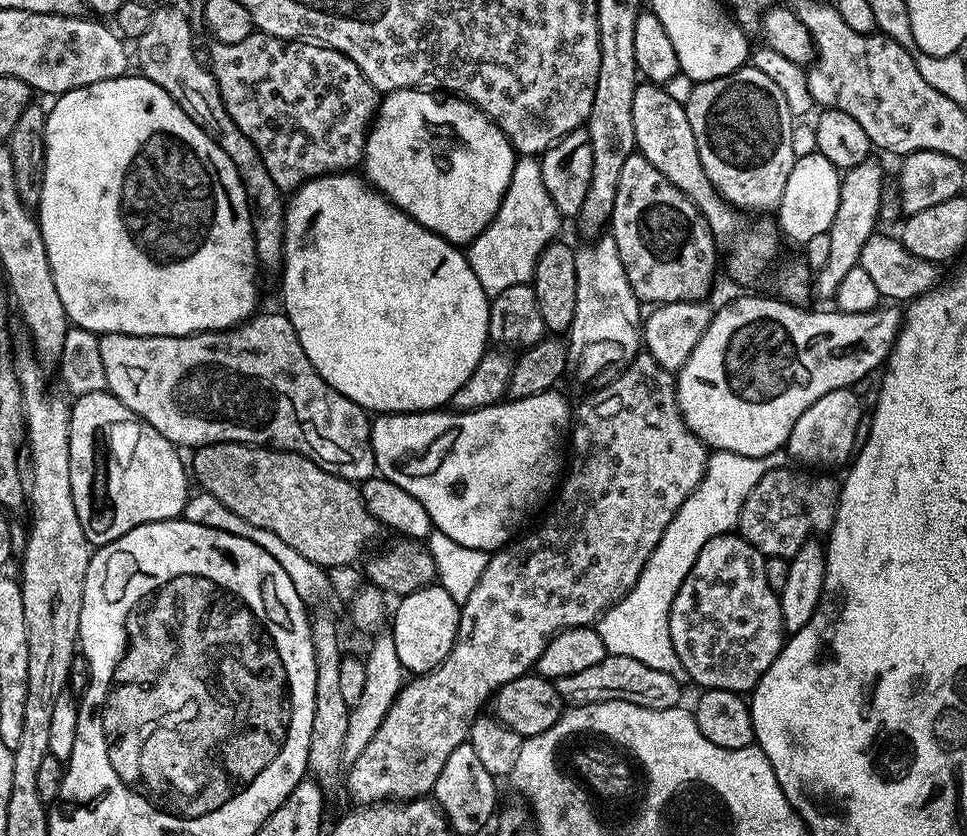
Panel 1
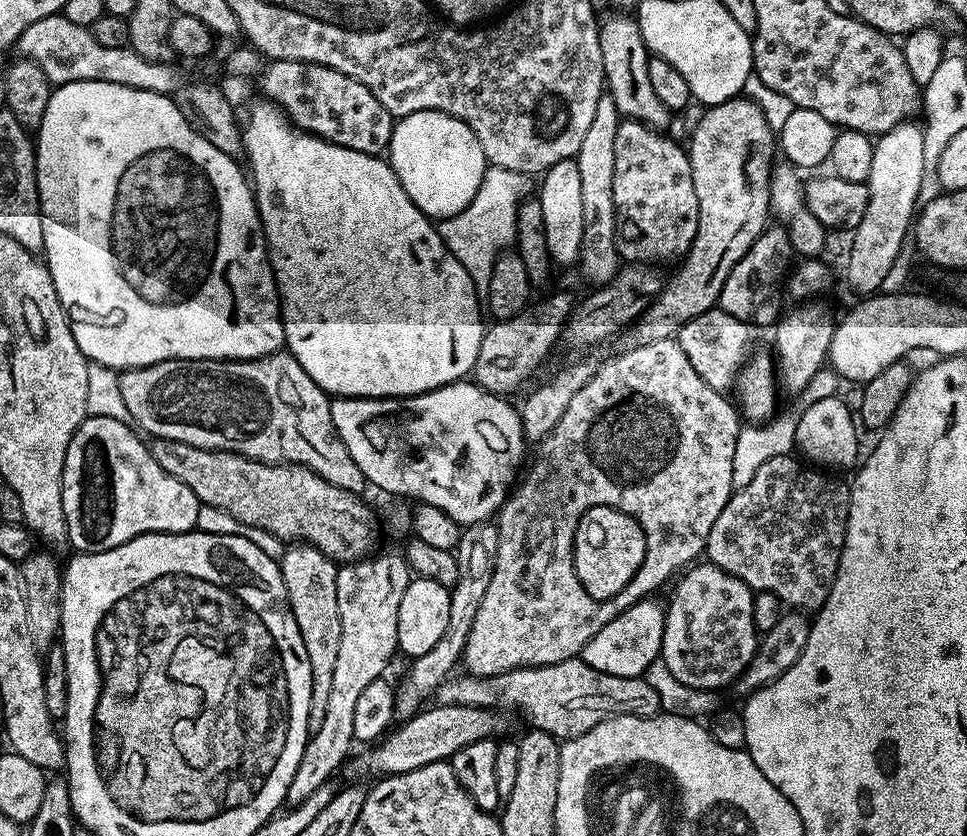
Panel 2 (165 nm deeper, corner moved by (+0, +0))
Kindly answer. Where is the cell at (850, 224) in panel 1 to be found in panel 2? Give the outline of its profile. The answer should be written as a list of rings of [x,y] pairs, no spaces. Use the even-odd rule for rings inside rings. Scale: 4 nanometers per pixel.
[[[804,302],[793,310],[789,316],[783,315],[775,325],[776,352],[778,361],[778,380],[788,394],[798,393],[809,385],[820,368],[825,367],[830,350],[832,335],[837,321],[820,305],[820,302]]]

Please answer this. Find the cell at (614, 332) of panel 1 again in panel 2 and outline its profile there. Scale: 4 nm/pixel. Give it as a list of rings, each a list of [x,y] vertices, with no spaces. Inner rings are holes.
[[[607,94],[598,98],[598,108],[594,110],[594,118],[582,137],[582,146],[578,146],[575,162],[578,166],[578,175],[582,181],[582,246],[578,269],[592,286],[611,284],[616,273],[622,267],[620,253],[616,251],[616,211],[614,210],[614,134],[618,134],[621,122],[618,106],[614,106],[614,98]]]

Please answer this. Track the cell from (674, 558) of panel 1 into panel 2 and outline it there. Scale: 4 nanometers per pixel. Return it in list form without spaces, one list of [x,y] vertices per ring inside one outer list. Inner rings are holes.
[[[830,366],[822,367],[814,374],[809,385],[806,386],[804,390],[795,393],[791,397],[792,406],[787,412],[782,413],[783,411],[781,411],[775,419],[769,422],[750,422],[743,425],[738,434],[738,438],[735,440],[734,474],[732,475],[733,485],[741,486],[745,482],[752,480],[752,476],[756,474],[756,470],[758,470],[759,466],[762,465],[766,459],[786,454],[791,455],[795,449],[797,424],[802,420],[802,415],[805,414],[806,410],[808,410],[814,402],[821,401],[822,398],[837,395],[839,391],[838,383],[840,383],[840,377],[837,373],[833,371]]]

